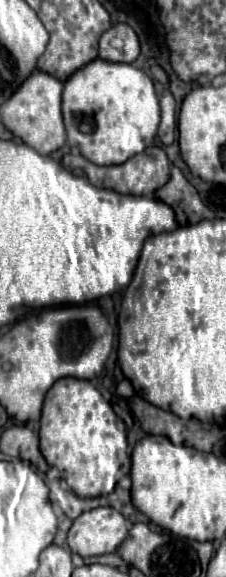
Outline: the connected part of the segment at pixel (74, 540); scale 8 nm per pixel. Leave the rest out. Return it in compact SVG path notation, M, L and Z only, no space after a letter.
M98 506L74 520L68 532L68 546L82 558L112 554L126 540L126 536L126 518L110 506Z

